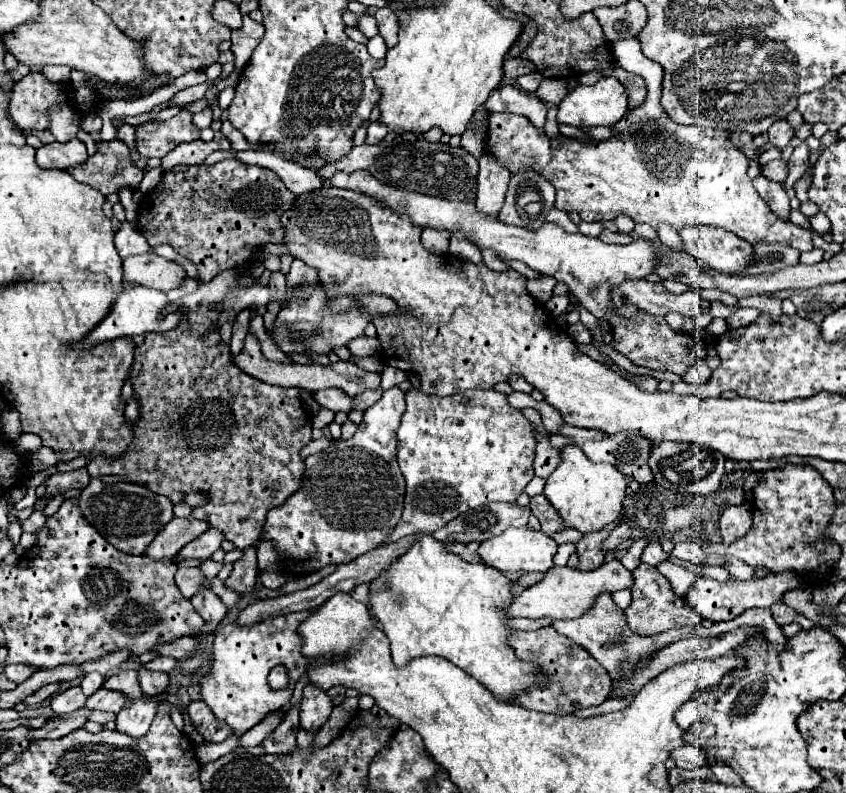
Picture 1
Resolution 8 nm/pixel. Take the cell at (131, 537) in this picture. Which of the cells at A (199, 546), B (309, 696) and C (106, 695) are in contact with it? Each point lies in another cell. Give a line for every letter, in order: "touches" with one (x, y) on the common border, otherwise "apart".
A: apart
B: apart
C: apart

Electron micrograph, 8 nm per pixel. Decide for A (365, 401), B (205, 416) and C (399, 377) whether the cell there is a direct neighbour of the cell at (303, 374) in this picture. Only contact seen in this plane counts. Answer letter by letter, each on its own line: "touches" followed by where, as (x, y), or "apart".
A: touches (365, 392)
B: touches (260, 379)
C: touches (381, 380)

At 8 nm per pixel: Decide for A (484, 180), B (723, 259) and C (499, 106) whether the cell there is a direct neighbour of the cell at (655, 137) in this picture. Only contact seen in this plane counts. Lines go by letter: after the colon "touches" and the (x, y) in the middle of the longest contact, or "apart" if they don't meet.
A: touches (500, 161)
B: touches (719, 227)
C: touches (519, 114)

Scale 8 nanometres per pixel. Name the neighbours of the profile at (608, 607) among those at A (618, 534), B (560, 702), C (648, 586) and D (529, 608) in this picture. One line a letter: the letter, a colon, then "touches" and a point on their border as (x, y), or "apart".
A: apart
B: touches (584, 650)
C: touches (655, 633)
D: touches (586, 609)

